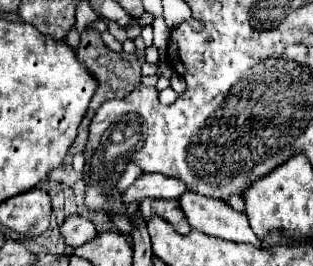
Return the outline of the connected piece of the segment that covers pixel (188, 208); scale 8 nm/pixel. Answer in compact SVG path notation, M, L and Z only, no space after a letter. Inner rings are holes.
M187 192L179 198L179 204L191 224L191 228L203 232L203 234L209 234L209 236L217 236L217 238L223 238L223 240L231 240L231 242L245 242L245 244L253 244L253 246L263 246L263 244L291 244L291 238L287 240L287 236L281 232L281 230L275 230L275 232L269 232L265 236L265 240L259 240L255 236L255 232L251 232L251 226L249 226L249 220L243 212L237 212L233 210L231 206L227 206L223 200L215 200L215 198L207 198L207 196L199 196L195 192Z

